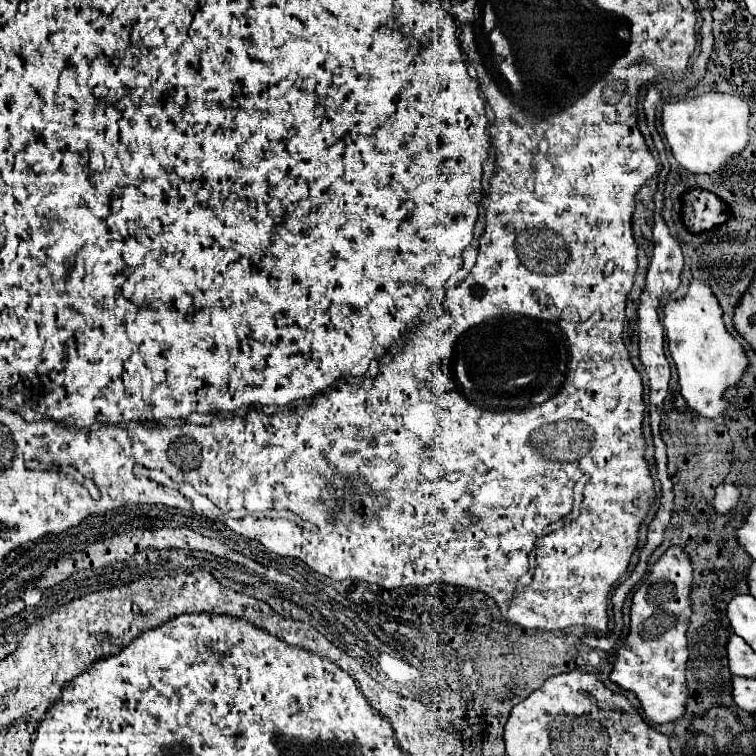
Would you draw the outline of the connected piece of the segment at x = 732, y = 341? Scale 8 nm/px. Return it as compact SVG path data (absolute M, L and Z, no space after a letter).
M697 279L691 281L683 299L669 301L663 307L663 327L671 359L677 367L681 395L689 409L709 419L719 419L723 415L727 409L727 401L723 399L725 389L735 385L747 369L747 357L739 341L725 329L721 315L723 311L717 297Z

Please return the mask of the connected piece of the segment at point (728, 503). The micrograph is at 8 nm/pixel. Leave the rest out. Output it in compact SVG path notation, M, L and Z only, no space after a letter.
M733 483L717 485L713 497L713 509L717 513L729 513L729 509L737 505L737 501L739 501L739 489Z

